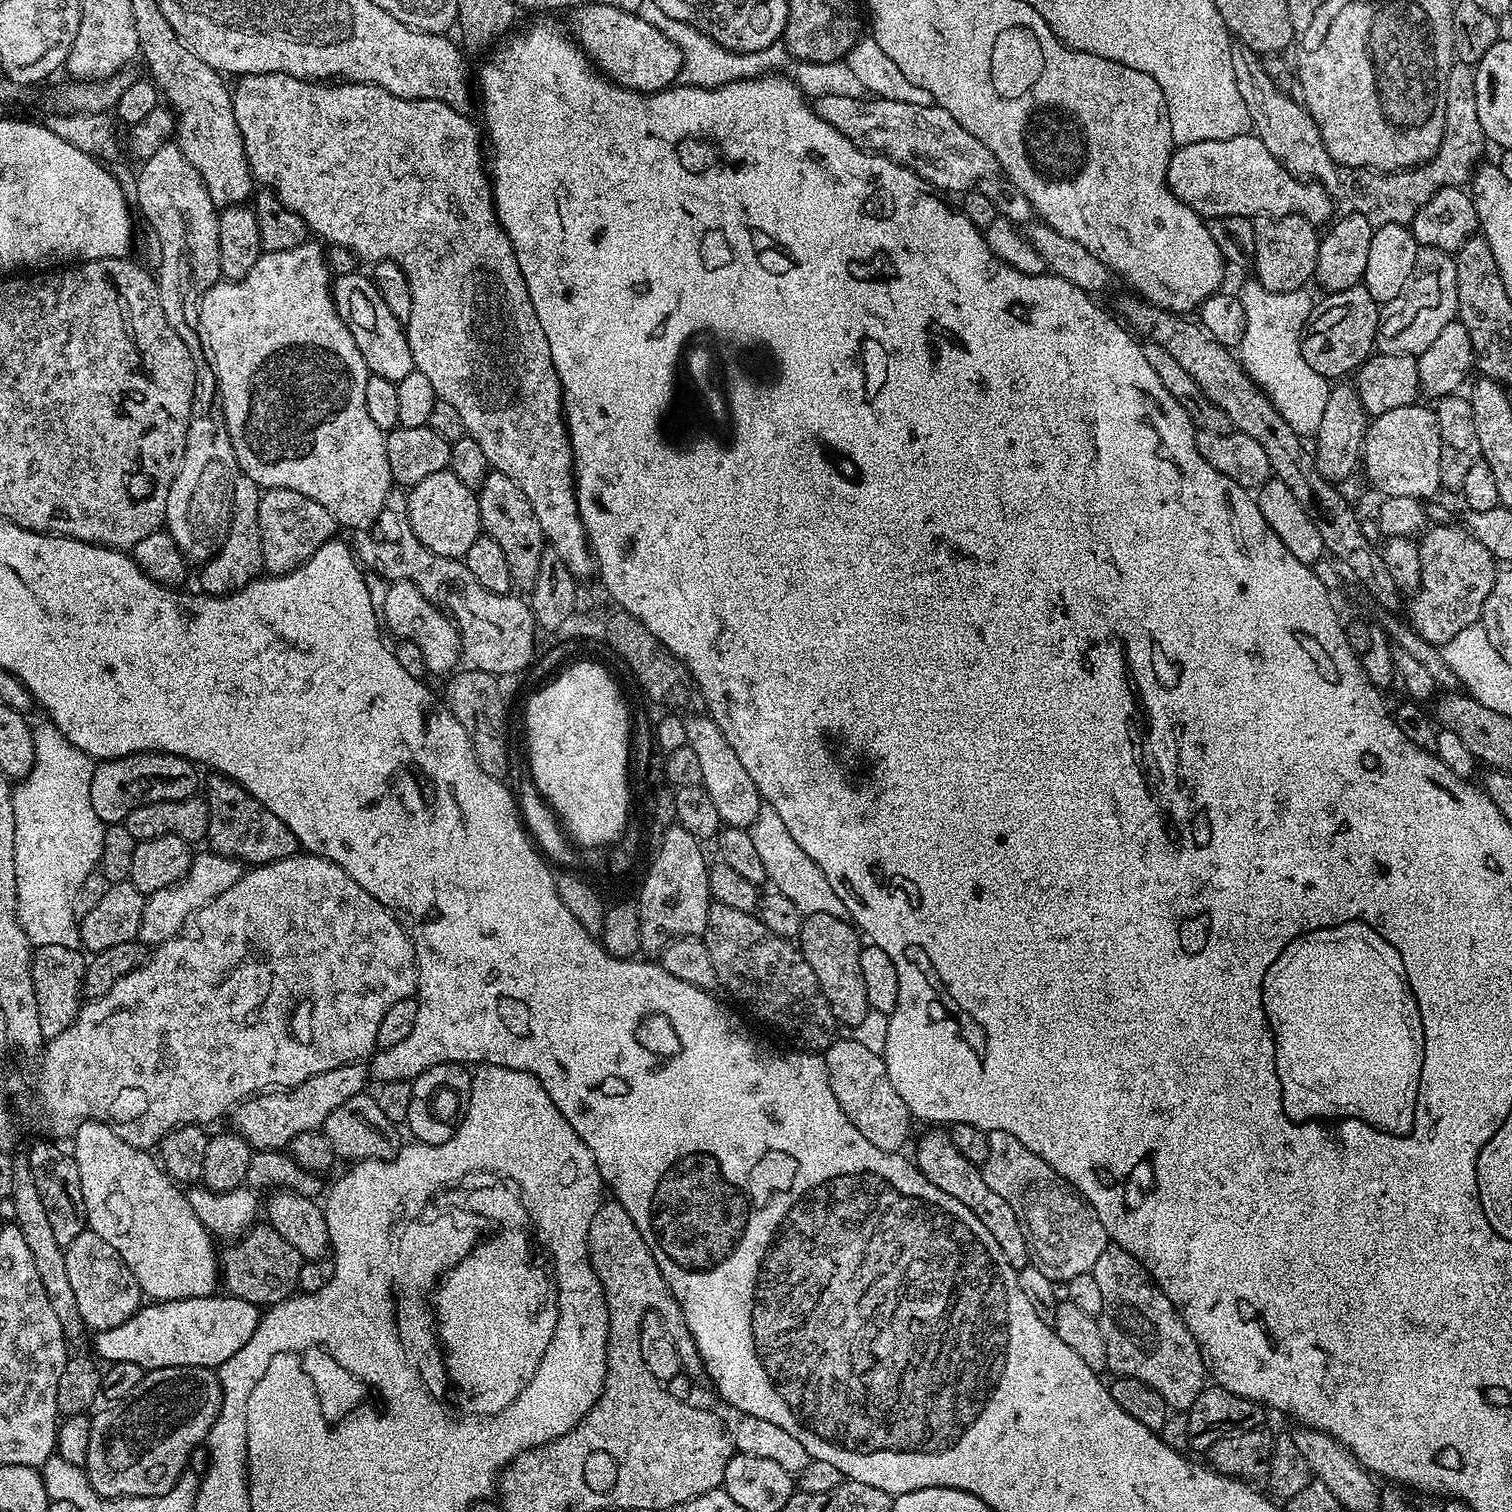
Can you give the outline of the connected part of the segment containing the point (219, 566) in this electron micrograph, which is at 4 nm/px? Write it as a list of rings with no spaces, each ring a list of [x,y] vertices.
[[[243,474],[236,477],[230,530],[226,534],[226,542],[222,542],[215,556],[201,567],[204,568],[200,572],[201,593],[210,596],[228,596],[232,592],[241,592],[250,581],[257,579],[265,571],[262,562],[262,534],[258,530],[261,491],[260,485],[254,482],[254,478]]]

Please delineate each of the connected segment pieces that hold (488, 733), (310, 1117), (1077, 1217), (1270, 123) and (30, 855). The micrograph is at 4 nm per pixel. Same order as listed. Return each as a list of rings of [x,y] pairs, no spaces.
[[[465,667],[464,672],[460,671],[453,671],[447,677],[449,680],[442,691],[443,699],[462,730],[466,730],[466,738],[470,738],[478,766],[482,766],[482,770],[495,780],[504,780],[508,772],[508,708],[500,693],[501,681],[477,668]]]
[[[363,1063],[338,1066],[334,1070],[314,1074],[314,1078],[306,1078],[306,1082],[296,1088],[269,1090],[255,1098],[243,1100],[236,1105],[230,1120],[236,1123],[233,1124],[235,1131],[253,1149],[284,1150],[291,1140],[298,1138],[298,1134],[323,1129],[326,1118],[330,1118],[330,1114],[338,1110],[338,1106],[342,1106],[346,1098],[361,1095],[367,1089],[364,1088],[367,1084],[370,1084],[370,1072]]]
[[[994,1130],[988,1133],[988,1141],[990,1154],[982,1165],[984,1181],[986,1186],[990,1186],[990,1190],[994,1190],[994,1194],[1006,1198],[1014,1214],[1018,1214],[1020,1223],[1024,1225],[1031,1267],[1040,1268],[1042,1274],[1046,1274],[1046,1278],[1053,1282],[1067,1282],[1078,1274],[1091,1272],[1094,1262],[1098,1262],[1098,1257],[1102,1255],[1102,1250],[1106,1250],[1110,1241],[1102,1226],[1102,1218],[1098,1218],[1088,1199],[1073,1184],[1066,1182],[1066,1178],[1046,1166],[1046,1162],[1042,1162],[1042,1158],[1038,1158],[1034,1150],[1026,1150],[1026,1146],[1022,1146],[1022,1142],[1014,1138],[1014,1134],[1006,1134],[1006,1130]]]
[[[1237,40],[1233,41],[1231,52],[1237,89],[1252,120],[1254,134],[1292,175],[1323,184],[1327,188],[1334,187],[1338,178],[1337,165],[1330,158],[1321,140],[1321,132],[1307,109],[1274,86],[1266,75],[1259,53]]]
[[[51,722],[43,723],[37,723],[32,733],[34,766],[12,794],[16,910],[29,940],[80,948],[74,898],[87,876],[97,871],[106,825],[90,806],[92,757],[78,750]]]

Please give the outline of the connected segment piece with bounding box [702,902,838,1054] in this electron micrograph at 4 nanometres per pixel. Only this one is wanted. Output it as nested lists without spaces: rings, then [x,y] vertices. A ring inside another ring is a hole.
[[[709,903],[702,939],[706,950],[710,950],[719,987],[744,1004],[754,1019],[785,1036],[793,1049],[823,1054],[837,1040],[836,1019],[822,986],[818,986],[818,978],[814,978],[814,970],[810,970],[810,962],[793,941],[771,932],[759,915]]]

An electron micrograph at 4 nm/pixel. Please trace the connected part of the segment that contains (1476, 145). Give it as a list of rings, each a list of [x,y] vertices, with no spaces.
[[[1453,63],[1450,74],[1446,78],[1446,122],[1444,123],[1444,137],[1438,146],[1438,150],[1424,164],[1419,164],[1417,168],[1402,168],[1398,172],[1378,172],[1375,170],[1364,170],[1359,173],[1356,180],[1356,193],[1352,196],[1351,207],[1366,222],[1372,224],[1373,229],[1391,224],[1411,225],[1414,214],[1438,194],[1438,190],[1443,188],[1459,188],[1467,185],[1471,181],[1478,165],[1485,159],[1484,144],[1486,137],[1482,130],[1482,122],[1478,122],[1478,98],[1476,97],[1476,73],[1473,65]]]

